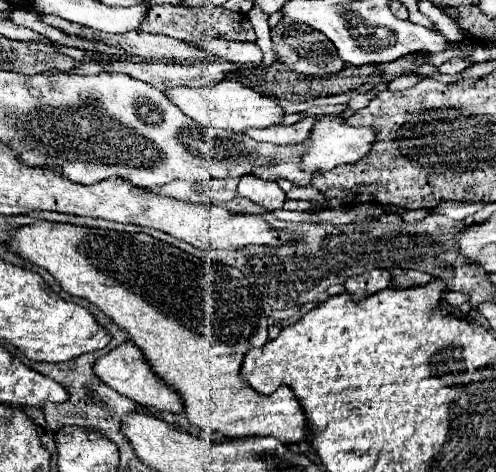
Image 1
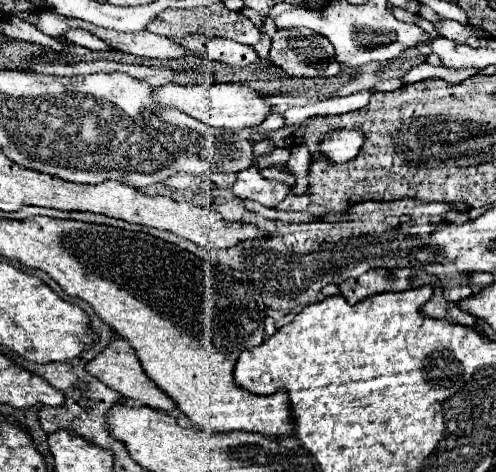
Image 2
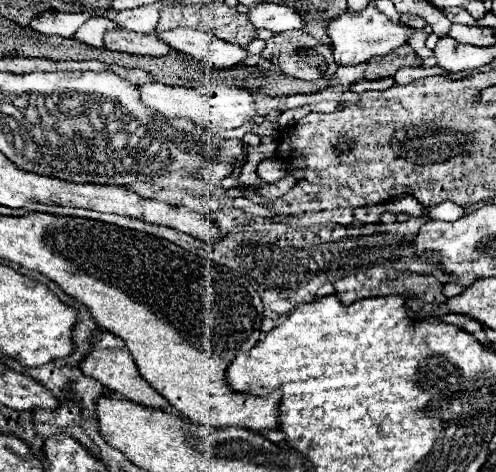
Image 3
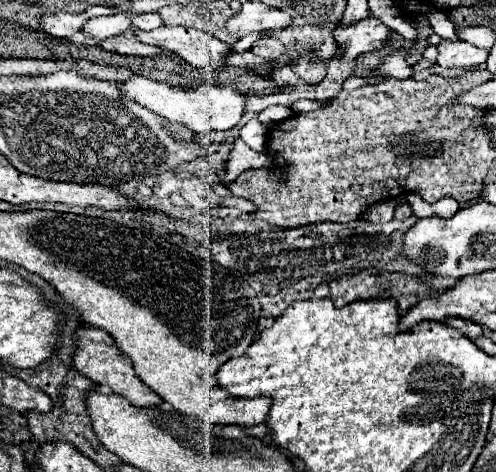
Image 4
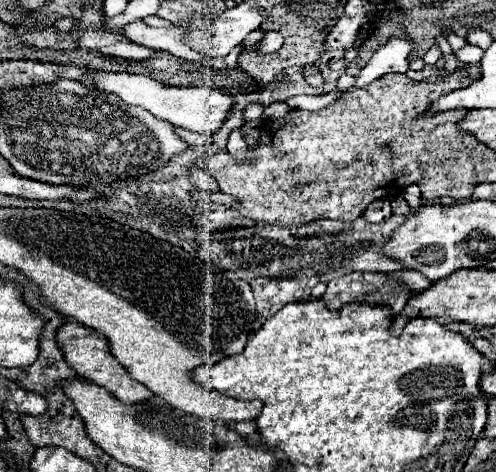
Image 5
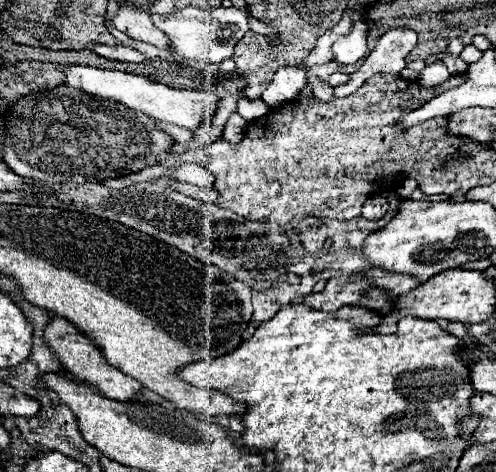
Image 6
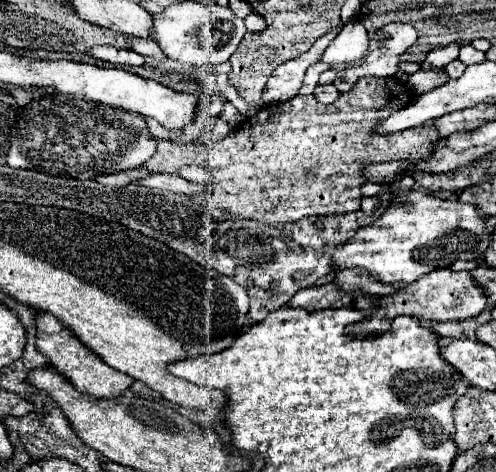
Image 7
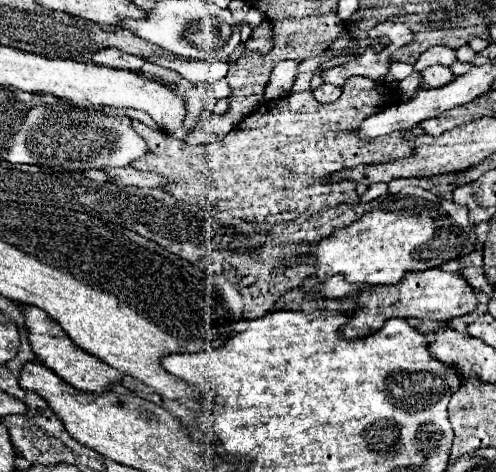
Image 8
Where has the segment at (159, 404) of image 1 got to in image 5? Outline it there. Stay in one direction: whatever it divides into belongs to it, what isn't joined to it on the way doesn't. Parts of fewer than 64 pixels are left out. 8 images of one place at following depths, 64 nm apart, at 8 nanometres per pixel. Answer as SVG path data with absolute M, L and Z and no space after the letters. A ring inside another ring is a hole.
M64 322L58 332L56 332L56 342L60 344L62 352L64 352L64 360L66 364L80 376L80 378L86 378L102 388L106 388L112 396L116 396L118 400L122 400L124 404L136 404L136 402L142 402L142 400L148 400L152 398L152 392L130 378L130 374L126 372L124 366L120 366L110 350L108 350L108 344L106 344L106 338L102 334L98 334L96 330L90 330L90 328L84 328L80 326L78 322Z

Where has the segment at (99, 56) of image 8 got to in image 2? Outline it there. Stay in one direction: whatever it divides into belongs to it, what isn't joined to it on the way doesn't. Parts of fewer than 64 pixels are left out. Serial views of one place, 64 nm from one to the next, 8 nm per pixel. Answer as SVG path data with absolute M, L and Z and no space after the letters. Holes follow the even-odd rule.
M96 28L96 34L114 50L128 52L134 56L142 58L158 58L158 60L170 60L184 56L186 50L180 48L172 38L152 34L148 30L136 32L136 34L124 34L116 30L106 30L106 28Z

